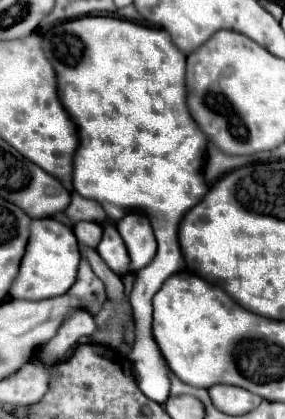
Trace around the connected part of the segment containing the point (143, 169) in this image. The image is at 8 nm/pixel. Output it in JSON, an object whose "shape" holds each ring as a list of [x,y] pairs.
{"shape":[[[80,17],[58,23],[56,27],[42,33],[42,49],[46,59],[52,61],[58,81],[58,97],[62,107],[78,127],[80,145],[74,155],[72,187],[78,195],[98,201],[112,221],[118,221],[126,211],[154,213],[162,221],[164,243],[158,243],[158,253],[150,265],[136,273],[130,305],[134,309],[136,323],[136,343],[130,351],[130,361],[136,365],[138,387],[148,399],[164,403],[168,399],[170,381],[166,377],[164,357],[152,337],[152,297],[162,287],[162,283],[184,269],[184,257],[176,239],[178,223],[188,209],[192,209],[204,195],[206,183],[202,177],[202,157],[206,151],[206,137],[196,127],[194,119],[186,109],[186,85],[184,67],[186,55],[172,43],[164,29],[152,29],[136,25],[126,19],[116,17]]]}

